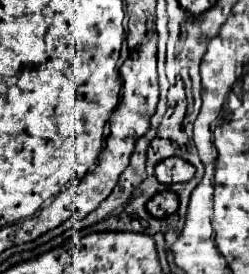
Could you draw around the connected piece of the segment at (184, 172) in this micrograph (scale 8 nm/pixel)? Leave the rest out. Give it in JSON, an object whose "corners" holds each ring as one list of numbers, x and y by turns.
{"corners":[[169,157,155,167,155,177,159,179,159,183,165,183,165,185,191,181,193,175,195,175,195,167,183,161,181,157]]}

